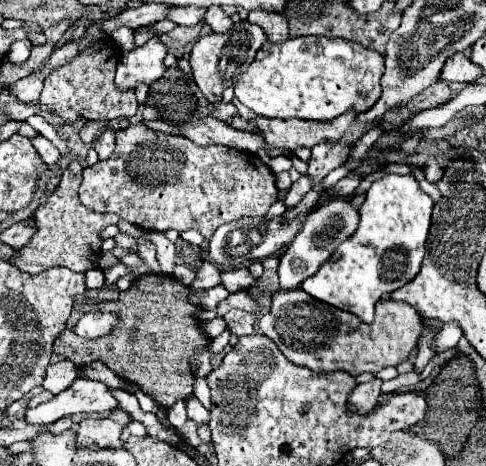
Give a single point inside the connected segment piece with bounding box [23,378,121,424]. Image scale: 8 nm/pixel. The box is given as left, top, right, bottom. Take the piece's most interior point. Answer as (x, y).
(89, 396)

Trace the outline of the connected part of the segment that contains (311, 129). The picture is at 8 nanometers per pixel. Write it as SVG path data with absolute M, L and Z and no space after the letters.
M343 112L337 120L271 120L271 118L255 118L249 120L257 132L261 132L263 140L269 146L295 150L299 146L313 148L321 140L339 140L349 126L355 122L357 112Z

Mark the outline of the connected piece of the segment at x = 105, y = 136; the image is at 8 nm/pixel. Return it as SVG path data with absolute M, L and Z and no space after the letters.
M105 128L101 132L101 136L93 142L93 148L97 150L99 160L107 160L113 154L113 148L115 148L115 132L109 130L109 128Z

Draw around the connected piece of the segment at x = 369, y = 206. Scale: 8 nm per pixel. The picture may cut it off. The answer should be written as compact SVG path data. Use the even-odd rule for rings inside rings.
M385 174L367 190L361 206L361 222L355 236L341 244L341 256L329 258L323 268L307 278L301 288L339 310L353 312L361 322L373 322L373 310L383 294L389 294L411 282L425 256L433 200L419 188L413 174Z

